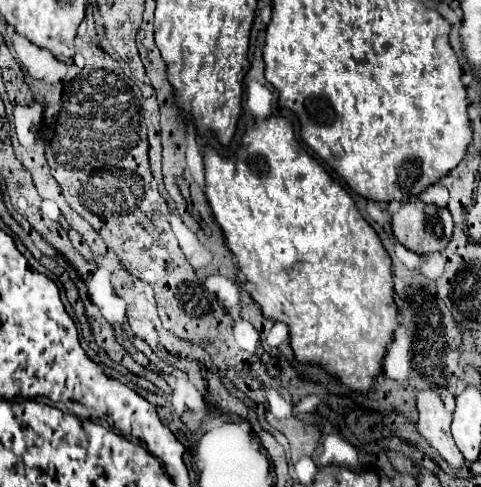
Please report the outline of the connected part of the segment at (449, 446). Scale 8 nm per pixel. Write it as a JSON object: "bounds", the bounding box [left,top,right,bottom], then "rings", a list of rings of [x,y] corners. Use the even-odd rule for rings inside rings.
{"bounds":[416,389,464,467],"rings":[[[424,389],[418,391],[416,397],[418,405],[418,431],[420,435],[452,465],[452,467],[462,467],[464,457],[456,449],[454,437],[450,433],[450,419],[452,415],[446,411],[440,393],[436,389]]]}

